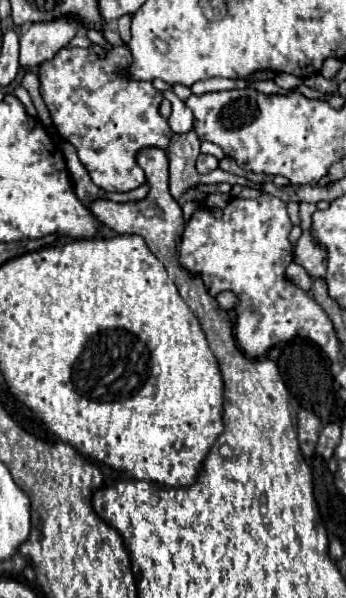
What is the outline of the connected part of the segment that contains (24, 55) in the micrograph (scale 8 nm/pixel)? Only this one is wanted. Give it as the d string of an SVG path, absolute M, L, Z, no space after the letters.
M57 18L45 24L31 24L19 38L19 64L23 68L41 66L71 42L81 24L73 18Z

